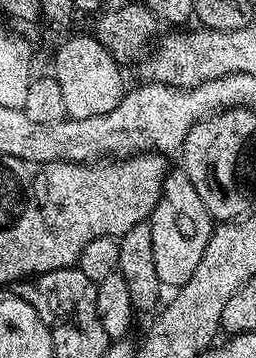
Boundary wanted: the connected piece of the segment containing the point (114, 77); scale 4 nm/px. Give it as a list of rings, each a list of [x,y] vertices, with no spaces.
[[[94,34],[75,35],[65,40],[55,55],[53,78],[61,85],[67,115],[72,119],[84,119],[109,113],[109,109],[117,109],[125,94],[123,75],[119,70],[119,60],[112,57],[111,50]]]

